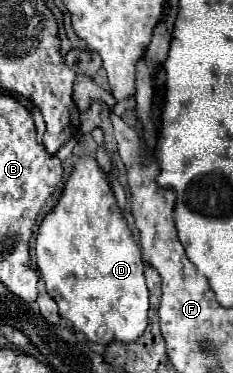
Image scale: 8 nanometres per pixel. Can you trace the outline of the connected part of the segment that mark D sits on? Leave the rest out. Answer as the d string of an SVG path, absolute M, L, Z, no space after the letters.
M80 157L62 187L56 207L44 217L36 241L36 265L44 277L46 291L60 307L60 317L78 333L94 343L136 341L148 323L148 289L144 283L144 263L140 247L134 241L126 219L106 181L106 173L94 157Z

